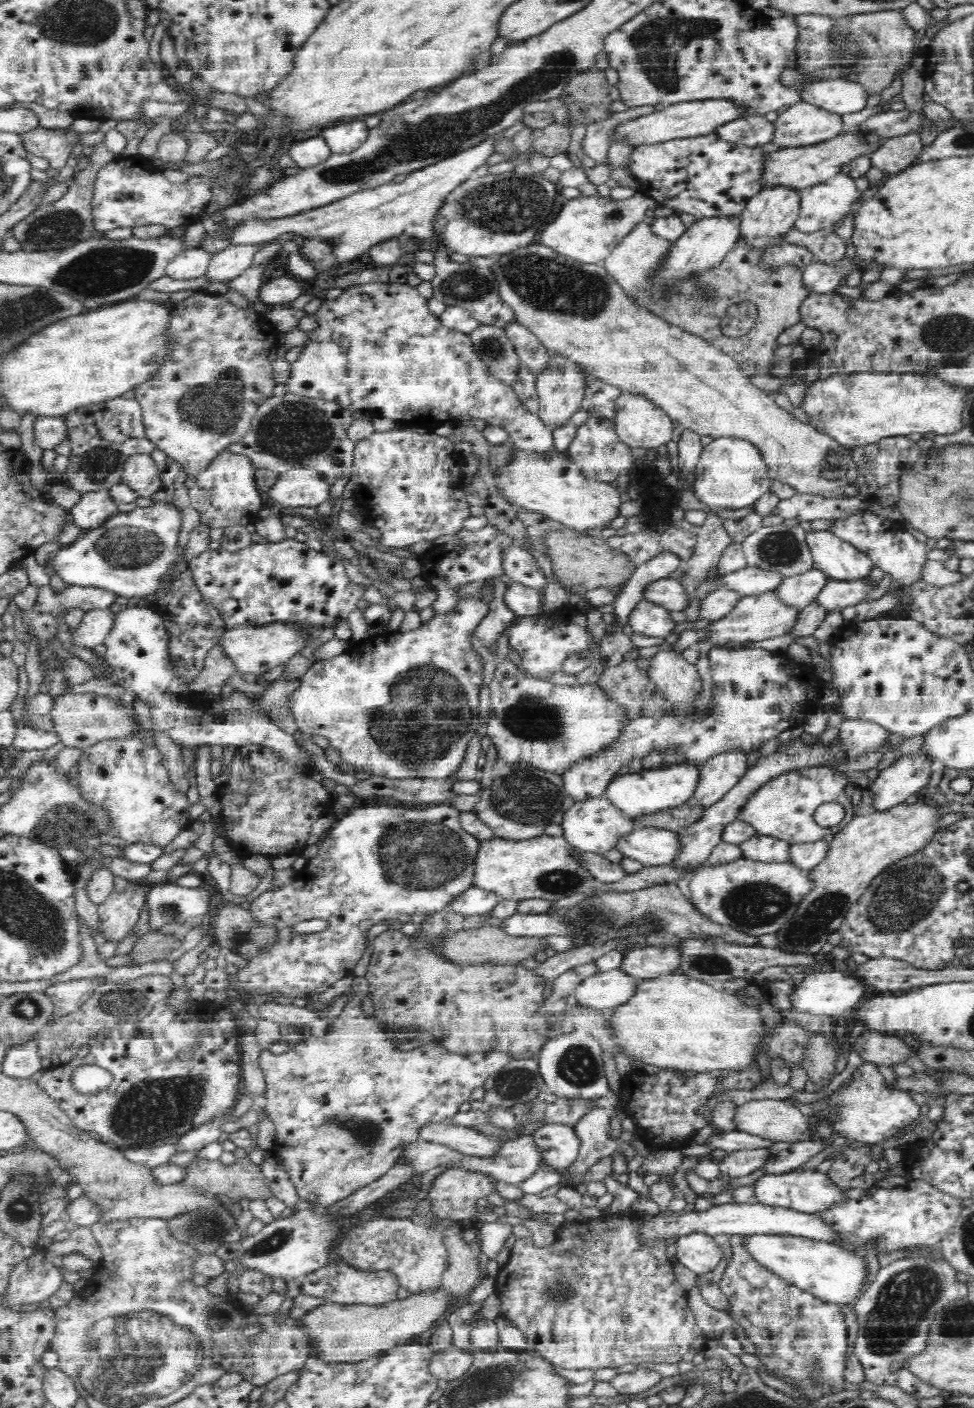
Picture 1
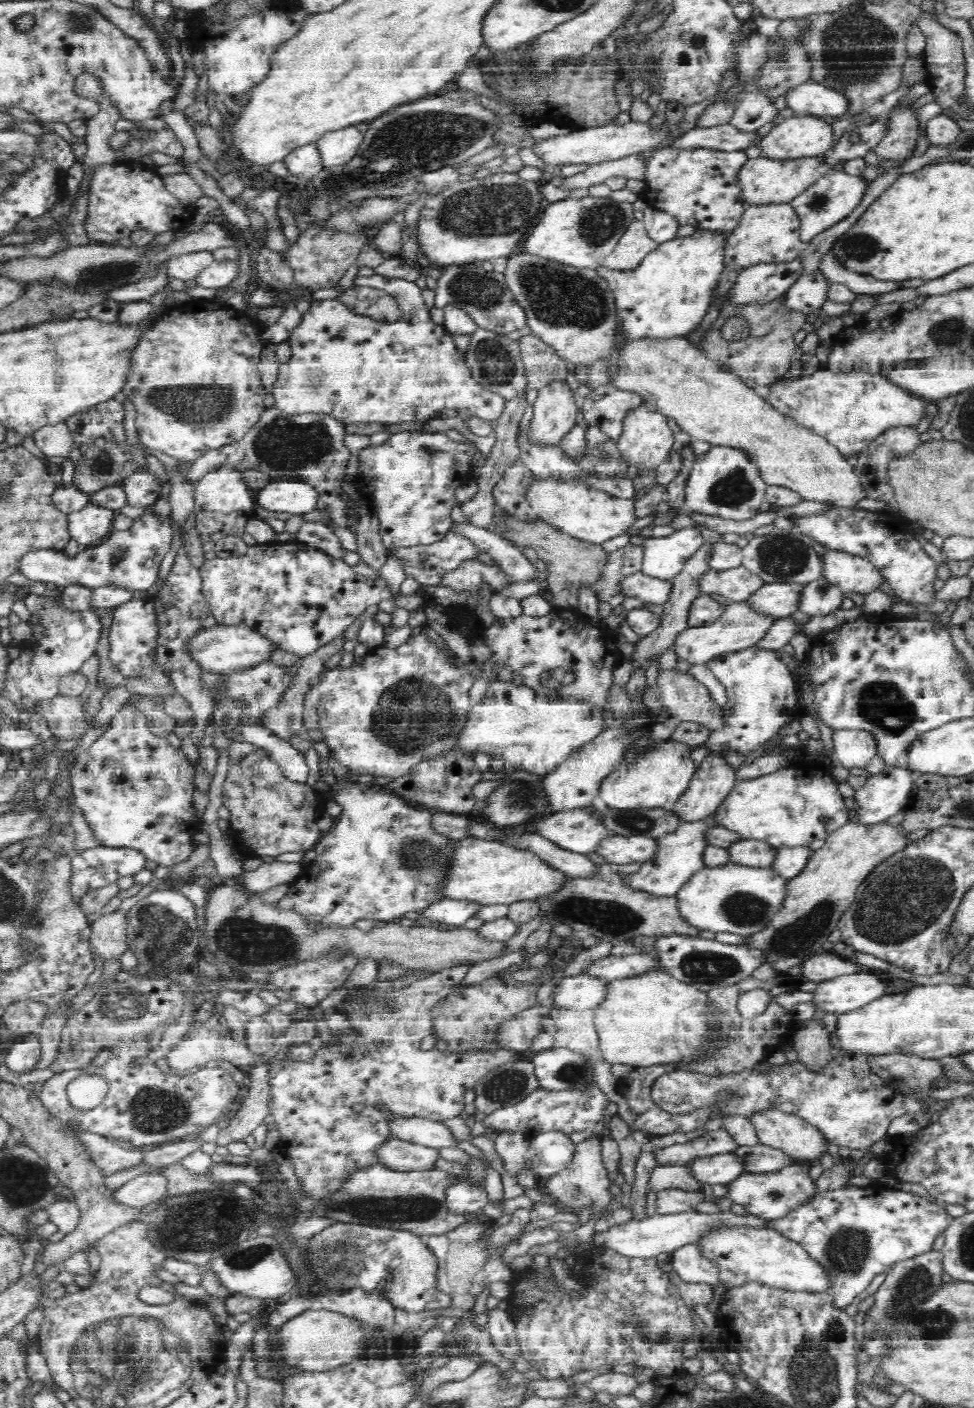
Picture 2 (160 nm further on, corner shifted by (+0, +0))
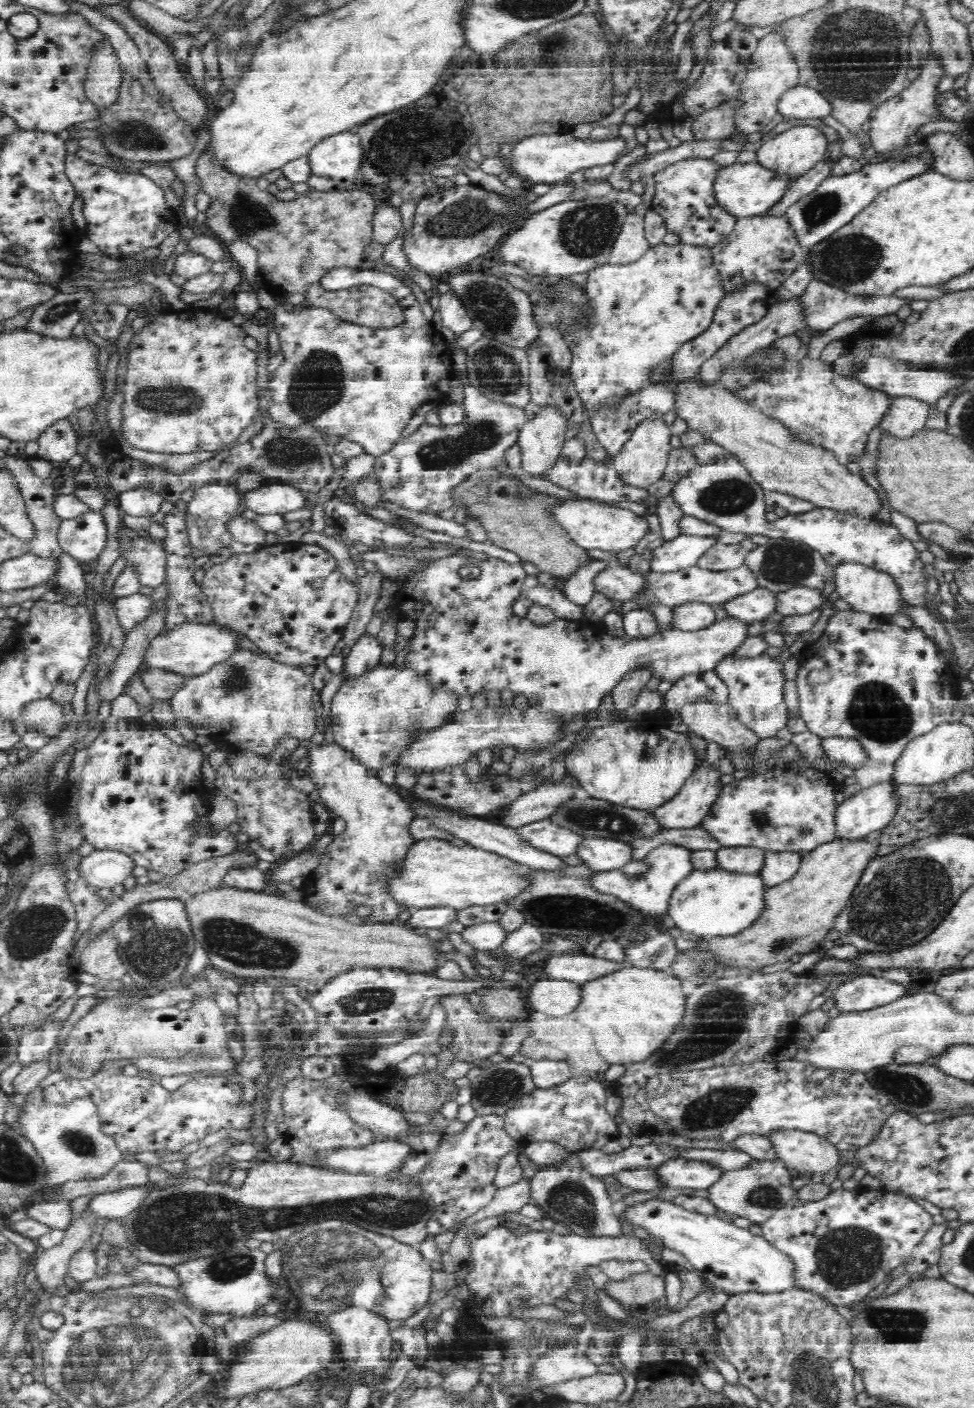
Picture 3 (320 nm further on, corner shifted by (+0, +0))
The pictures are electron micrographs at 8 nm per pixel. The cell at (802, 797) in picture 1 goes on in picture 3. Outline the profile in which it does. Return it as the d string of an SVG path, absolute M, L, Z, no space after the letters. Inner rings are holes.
M814 768L804 770L804 774L784 772L776 774L769 770L766 774L748 776L742 780L726 785L722 794L714 804L712 812L701 822L712 836L715 836L722 847L724 846L756 846L766 851L801 852L811 851L819 844L837 838L836 812L838 810L836 787L832 786L822 772Z

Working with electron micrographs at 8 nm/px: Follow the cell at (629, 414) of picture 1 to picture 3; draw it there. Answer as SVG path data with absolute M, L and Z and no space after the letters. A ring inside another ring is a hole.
M658 417L642 418L630 432L630 438L626 444L622 444L618 454L613 456L610 463L614 465L620 476L632 486L646 488L653 482L662 479L662 474L667 465L667 458L673 449L670 444L672 430L670 426L664 423L664 420Z

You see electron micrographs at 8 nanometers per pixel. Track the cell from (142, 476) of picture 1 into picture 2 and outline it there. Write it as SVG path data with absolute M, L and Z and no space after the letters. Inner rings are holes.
M134 466L134 472L124 478L122 485L127 494L127 504L137 507L154 505L162 492L161 479L143 466Z

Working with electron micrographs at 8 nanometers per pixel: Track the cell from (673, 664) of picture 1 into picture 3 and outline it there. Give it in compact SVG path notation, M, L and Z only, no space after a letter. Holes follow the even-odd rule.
M698 696L682 704L677 714L689 731L726 750L752 749L758 742L757 737L736 720L729 703L718 704Z

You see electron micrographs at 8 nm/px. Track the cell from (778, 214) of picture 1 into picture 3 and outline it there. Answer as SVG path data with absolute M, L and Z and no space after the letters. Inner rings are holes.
M769 212L754 214L752 216L740 216L734 230L722 242L712 247L714 254L714 267L722 276L722 287L724 291L734 291L743 283L758 281L770 285L772 289L781 286L794 273L794 270L803 262L807 254L799 240L796 238L796 231L785 214L770 214Z

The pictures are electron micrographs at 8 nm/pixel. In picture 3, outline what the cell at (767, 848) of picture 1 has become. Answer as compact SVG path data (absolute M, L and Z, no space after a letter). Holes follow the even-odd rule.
M724 846L717 850L718 867L740 873L760 873L766 850L756 846Z

